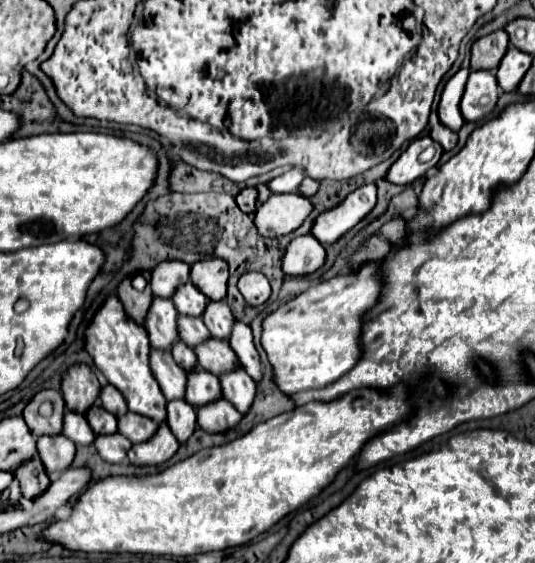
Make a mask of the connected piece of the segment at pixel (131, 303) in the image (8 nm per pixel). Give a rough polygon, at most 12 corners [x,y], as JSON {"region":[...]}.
{"region":[[127,277],[117,295],[127,315],[143,325],[153,293],[137,291]]}

